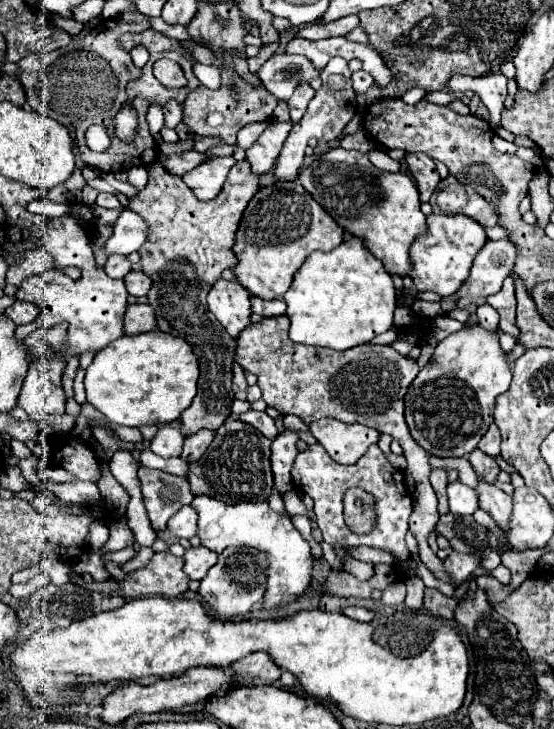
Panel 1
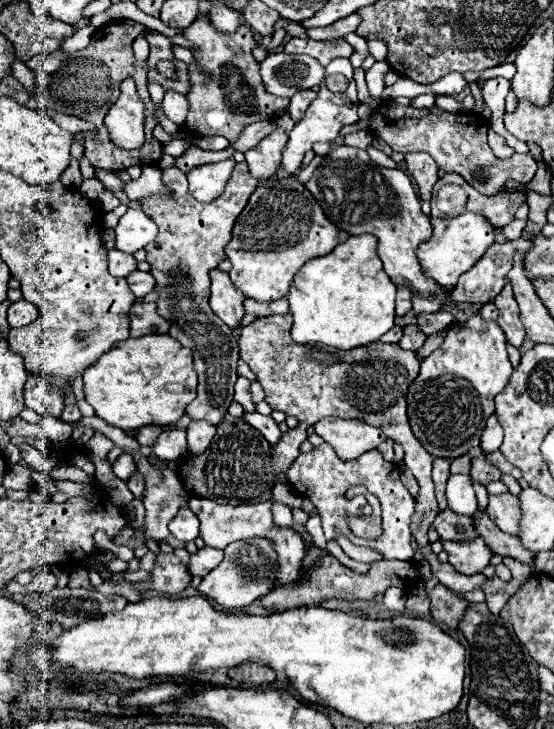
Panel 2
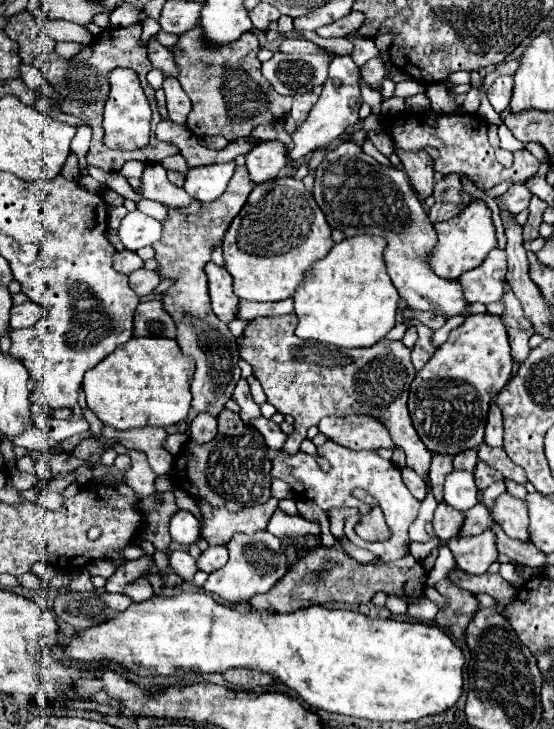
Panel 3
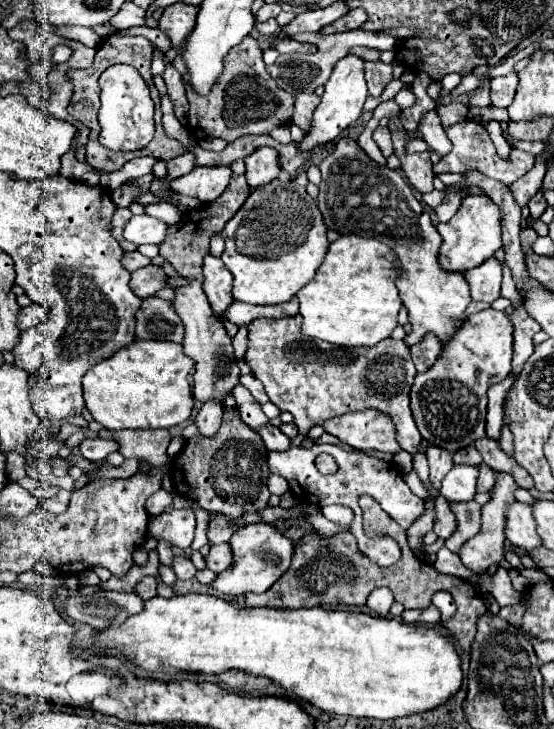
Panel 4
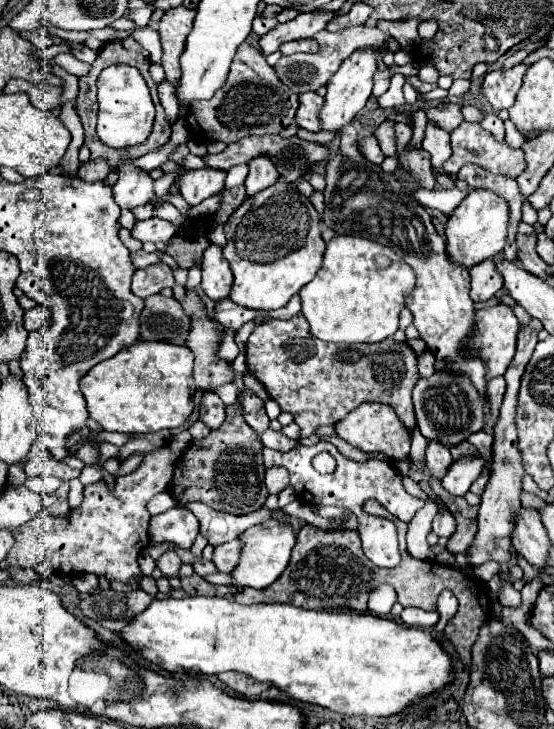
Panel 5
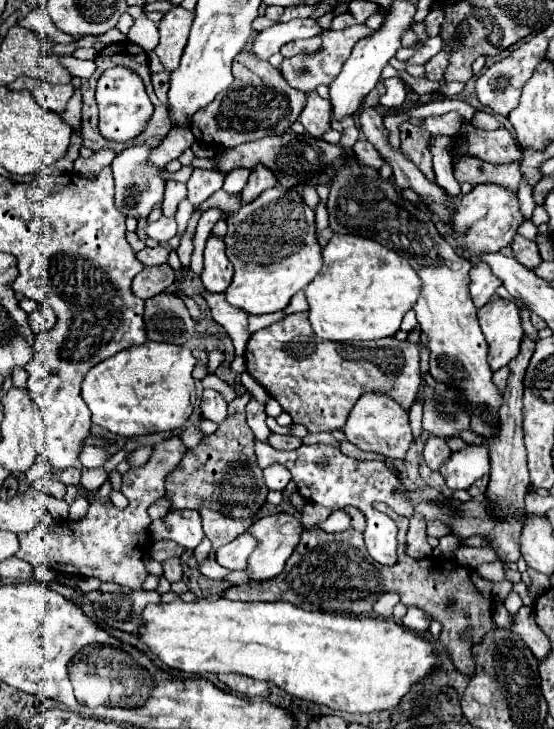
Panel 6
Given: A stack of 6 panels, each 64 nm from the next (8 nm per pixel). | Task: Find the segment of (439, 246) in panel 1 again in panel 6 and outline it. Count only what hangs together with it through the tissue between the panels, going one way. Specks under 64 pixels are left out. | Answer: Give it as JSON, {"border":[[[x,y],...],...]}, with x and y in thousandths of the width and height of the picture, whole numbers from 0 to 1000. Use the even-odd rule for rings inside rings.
{"border":[[[863,252],[848,266],[834,269],[830,283],[819,294],[823,302],[823,332],[834,337],[834,351],[852,357],[866,351],[866,346],[899,346],[921,337],[935,310],[949,302],[939,291],[939,277],[931,263],[917,263],[917,258],[903,258],[899,252]]]}

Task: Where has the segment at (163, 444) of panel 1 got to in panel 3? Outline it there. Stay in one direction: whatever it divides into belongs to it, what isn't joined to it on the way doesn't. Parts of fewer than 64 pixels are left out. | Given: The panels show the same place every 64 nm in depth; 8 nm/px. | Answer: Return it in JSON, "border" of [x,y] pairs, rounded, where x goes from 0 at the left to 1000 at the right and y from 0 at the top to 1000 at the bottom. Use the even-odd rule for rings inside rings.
{"border":[[[307,595],[303,604],[300,604],[300,617],[318,626],[332,615],[336,606],[339,606],[339,598],[336,595]]]}

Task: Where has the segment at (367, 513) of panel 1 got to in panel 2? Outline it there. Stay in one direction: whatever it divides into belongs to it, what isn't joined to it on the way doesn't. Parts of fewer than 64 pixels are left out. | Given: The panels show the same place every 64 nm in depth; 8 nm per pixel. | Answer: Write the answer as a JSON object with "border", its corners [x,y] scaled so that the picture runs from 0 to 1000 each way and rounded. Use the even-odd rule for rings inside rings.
{"border":[[[635,667],[625,675],[625,683],[635,684],[635,680],[653,678],[671,693],[671,704],[662,708],[628,708],[630,723],[644,737],[659,739],[677,739],[690,731],[686,690],[679,680],[666,676],[657,667]]]}

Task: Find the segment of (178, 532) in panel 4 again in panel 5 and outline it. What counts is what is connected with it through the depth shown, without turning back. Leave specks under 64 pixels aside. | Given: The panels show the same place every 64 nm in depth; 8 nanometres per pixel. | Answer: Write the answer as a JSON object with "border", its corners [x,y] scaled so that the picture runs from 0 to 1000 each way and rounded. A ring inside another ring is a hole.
{"border":[[[314,694],[271,713],[267,733],[274,743],[314,743],[325,752],[343,752],[361,733],[361,716],[339,697]]]}

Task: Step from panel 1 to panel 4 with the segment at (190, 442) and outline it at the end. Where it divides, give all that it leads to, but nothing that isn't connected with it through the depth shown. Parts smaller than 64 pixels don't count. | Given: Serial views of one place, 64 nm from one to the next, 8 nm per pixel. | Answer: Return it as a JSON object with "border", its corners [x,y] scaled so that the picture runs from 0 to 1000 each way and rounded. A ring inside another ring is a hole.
{"border":[[[375,549],[365,554],[357,571],[354,571],[354,584],[365,598],[386,598],[401,582],[401,551]]]}

